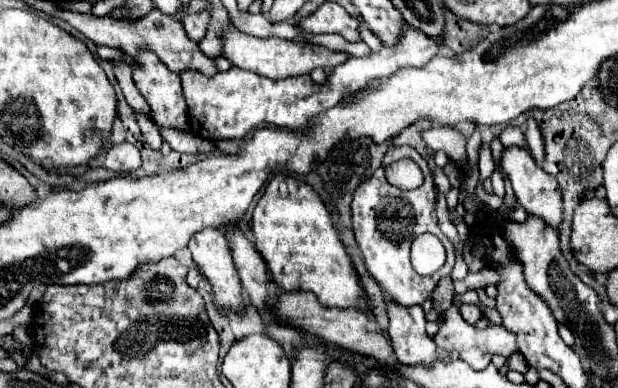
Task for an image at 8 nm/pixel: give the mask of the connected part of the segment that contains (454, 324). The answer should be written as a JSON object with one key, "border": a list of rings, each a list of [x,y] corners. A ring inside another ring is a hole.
{"border":[[[454,305],[448,309],[448,319],[440,323],[440,329],[432,341],[438,345],[438,349],[444,349],[448,353],[454,351],[458,359],[466,361],[474,371],[482,371],[484,367],[488,367],[492,355],[498,355],[498,353],[502,355],[502,351],[518,351],[516,335],[512,335],[512,331],[508,331],[502,325],[494,325],[494,323],[490,323],[486,329],[476,329],[474,325],[468,325],[462,319],[462,315],[458,313],[458,307]]]}

